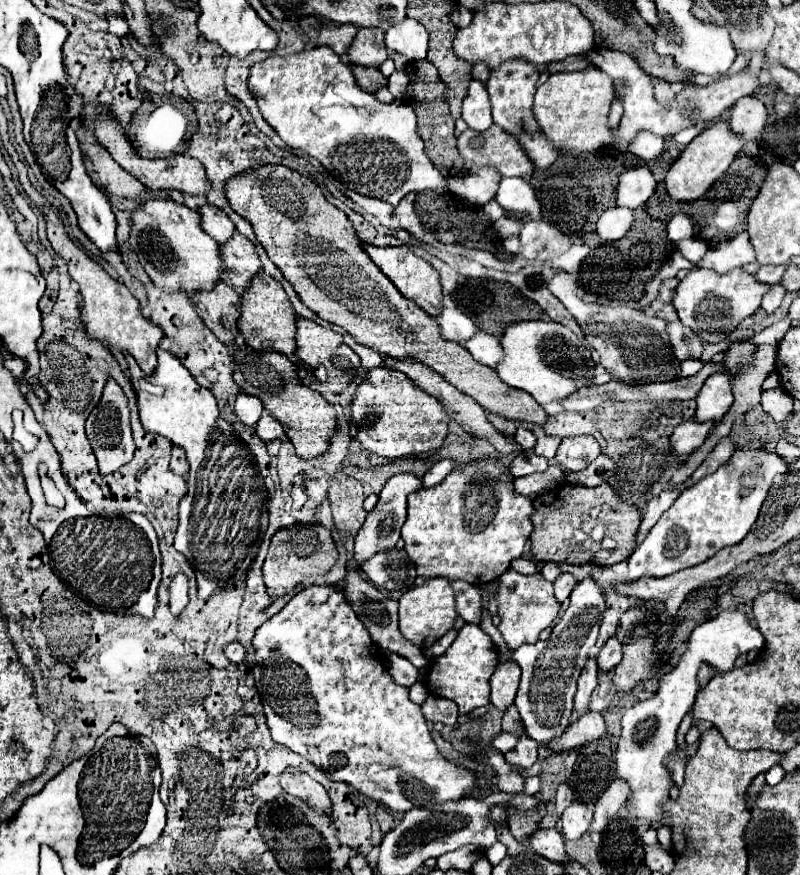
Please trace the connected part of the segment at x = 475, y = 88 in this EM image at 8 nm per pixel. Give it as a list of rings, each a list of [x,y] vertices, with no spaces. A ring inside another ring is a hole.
[[[479,80],[469,82],[469,92],[463,100],[463,120],[471,130],[487,130],[493,124],[487,90]]]

